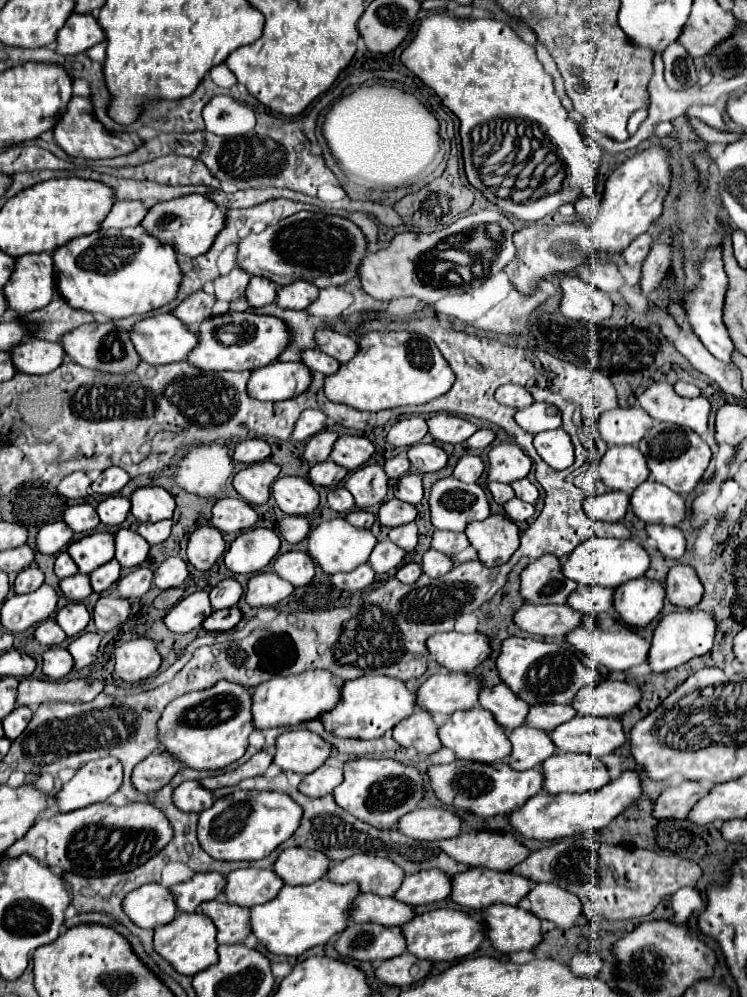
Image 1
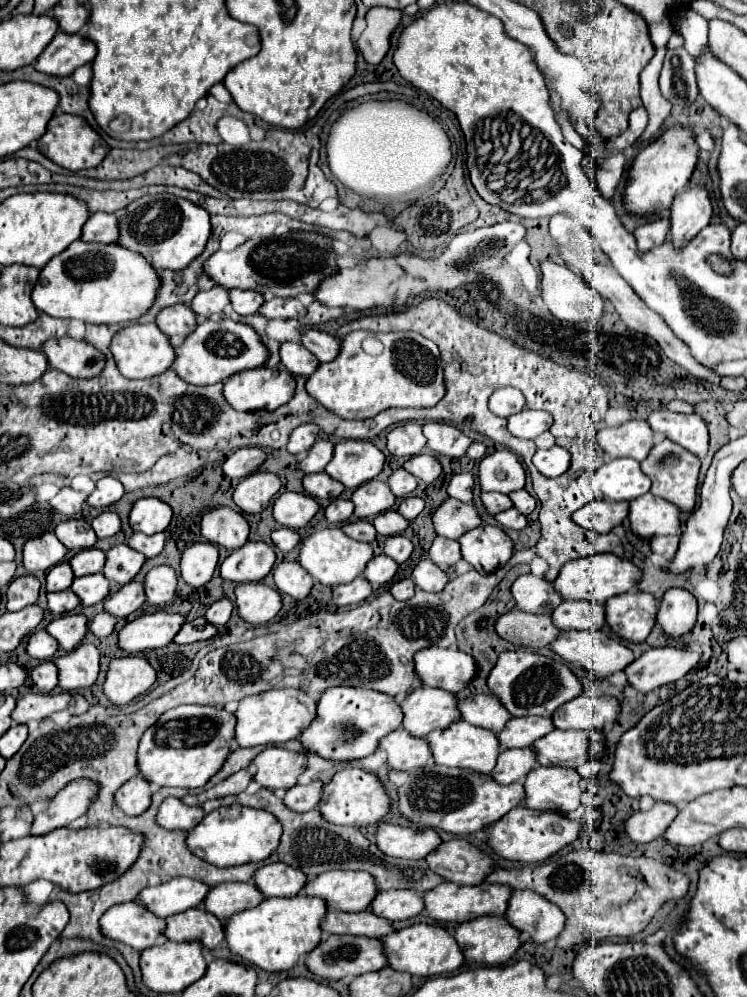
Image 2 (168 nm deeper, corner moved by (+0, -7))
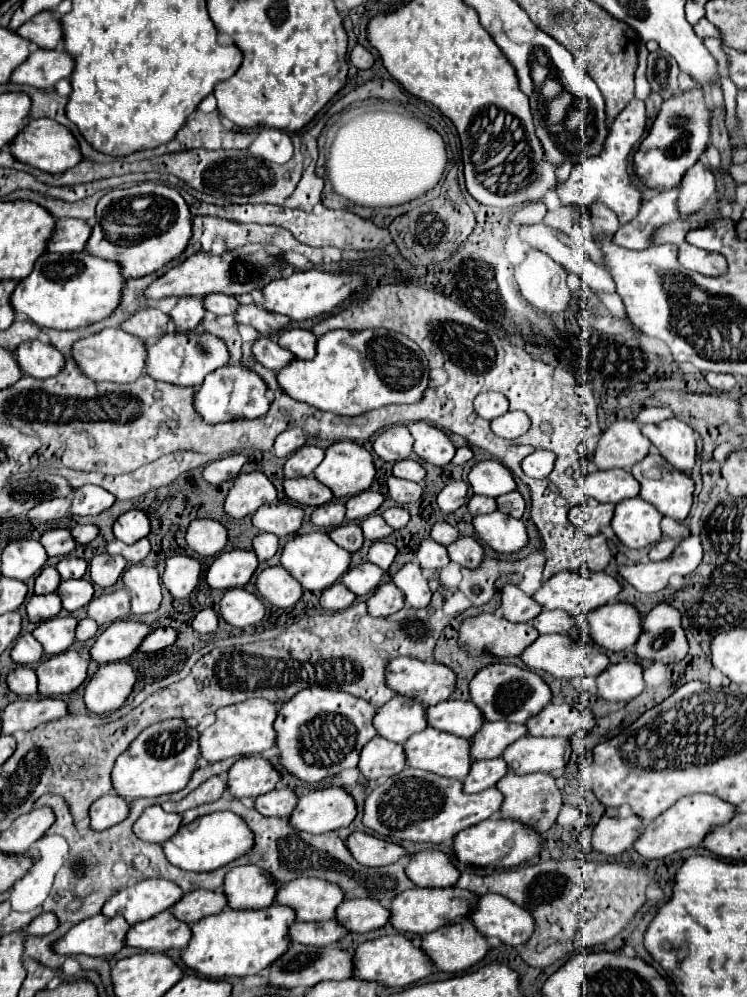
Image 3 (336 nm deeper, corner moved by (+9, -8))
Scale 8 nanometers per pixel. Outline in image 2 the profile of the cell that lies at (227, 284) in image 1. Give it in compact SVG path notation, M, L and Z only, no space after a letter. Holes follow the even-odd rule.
M213 286L211 290L199 292L193 302L191 302L191 310L197 316L211 316L211 314L221 314L223 308L229 304L229 294L227 290L223 290L221 286Z

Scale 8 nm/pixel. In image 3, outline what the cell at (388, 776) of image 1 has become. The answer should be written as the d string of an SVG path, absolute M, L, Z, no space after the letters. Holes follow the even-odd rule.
M342 787L316 789L300 797L290 815L292 827L308 833L326 833L348 827L356 817L356 801Z

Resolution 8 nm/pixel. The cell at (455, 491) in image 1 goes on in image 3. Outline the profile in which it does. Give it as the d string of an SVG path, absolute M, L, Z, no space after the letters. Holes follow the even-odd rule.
M442 521L442 523L434 523L434 527L432 527L432 539L436 541L436 543L440 543L440 545L450 545L450 543L454 543L456 539L458 539L458 529L454 527L454 525L450 525L450 523L446 523L446 521Z

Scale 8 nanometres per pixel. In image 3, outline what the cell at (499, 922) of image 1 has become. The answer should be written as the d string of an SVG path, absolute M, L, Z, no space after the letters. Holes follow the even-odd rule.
M464 919L424 935L422 949L430 955L438 969L458 973L480 963L490 951L490 945L482 939L482 935L478 935L478 931L474 931L474 923Z

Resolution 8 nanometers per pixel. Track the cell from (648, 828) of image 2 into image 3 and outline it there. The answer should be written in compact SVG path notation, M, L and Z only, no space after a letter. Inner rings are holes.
M630 815L626 819L602 817L592 831L592 847L606 855L620 855L634 845L634 839L642 835L642 819Z

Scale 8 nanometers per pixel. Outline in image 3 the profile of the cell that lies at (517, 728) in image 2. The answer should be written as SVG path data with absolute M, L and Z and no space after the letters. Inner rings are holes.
M486 721L482 725L482 729L472 737L472 757L476 761L500 757L502 751L506 749L506 745L516 741L516 739L508 739L508 737L524 737L526 733L528 733L526 725L502 723L502 721L488 723Z

